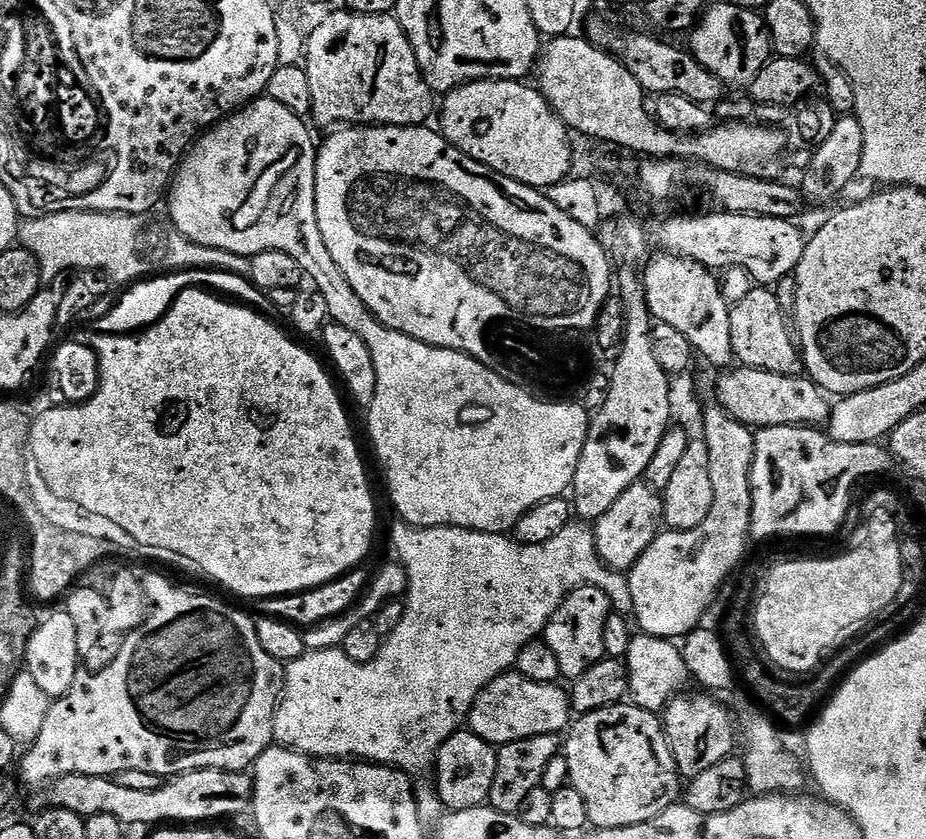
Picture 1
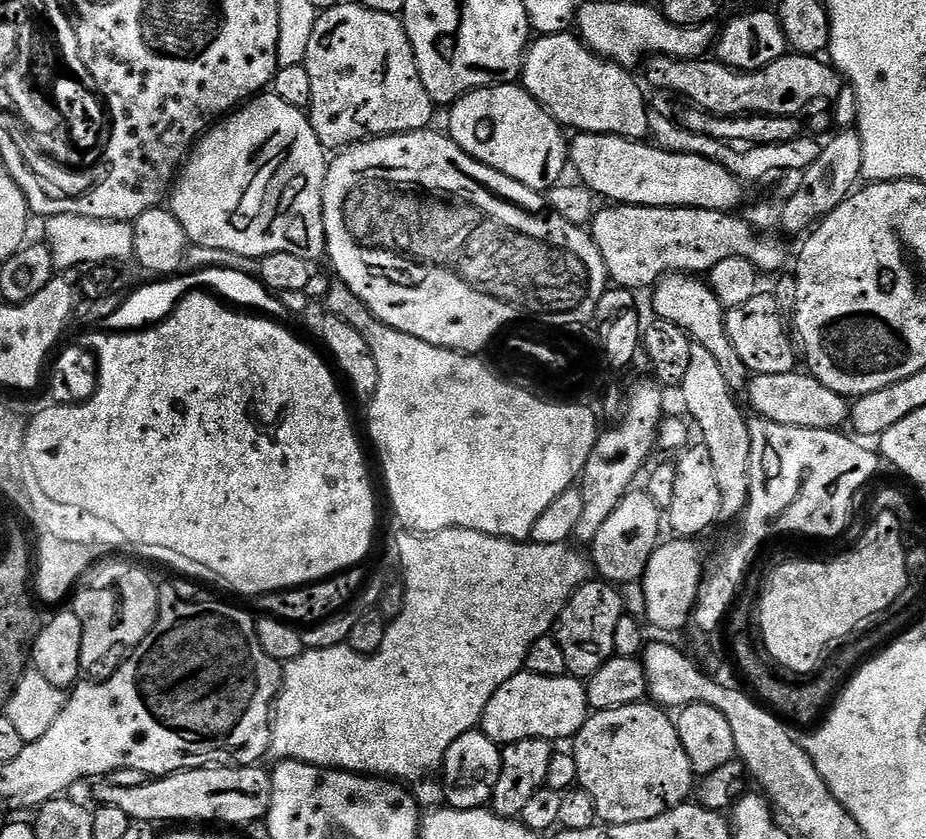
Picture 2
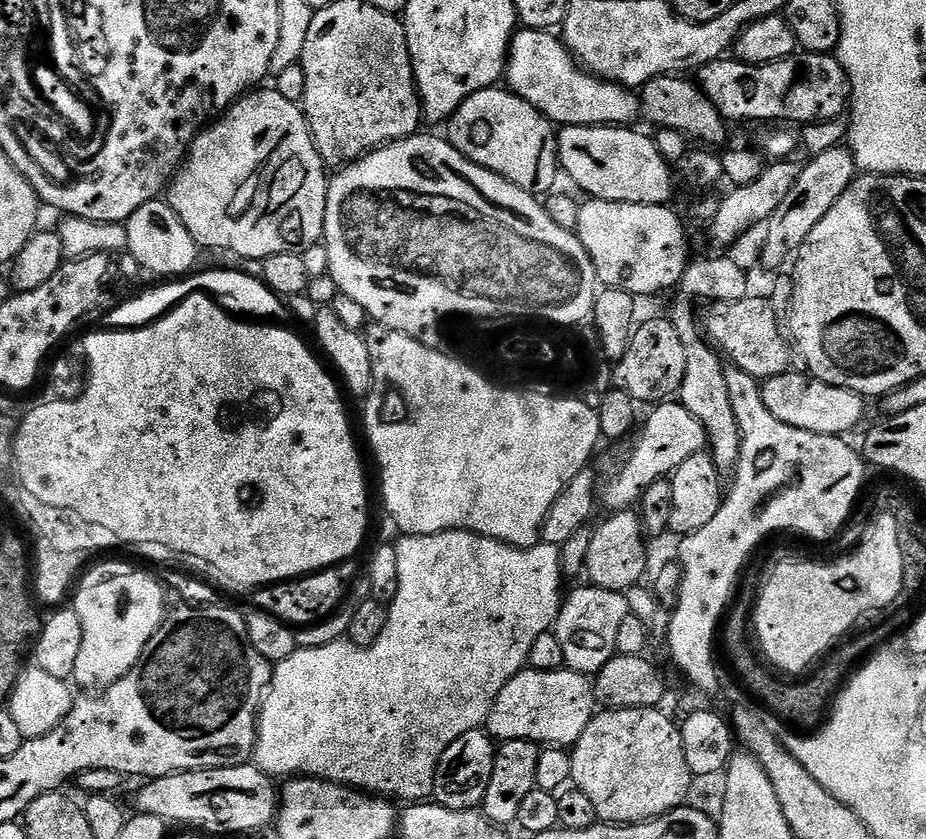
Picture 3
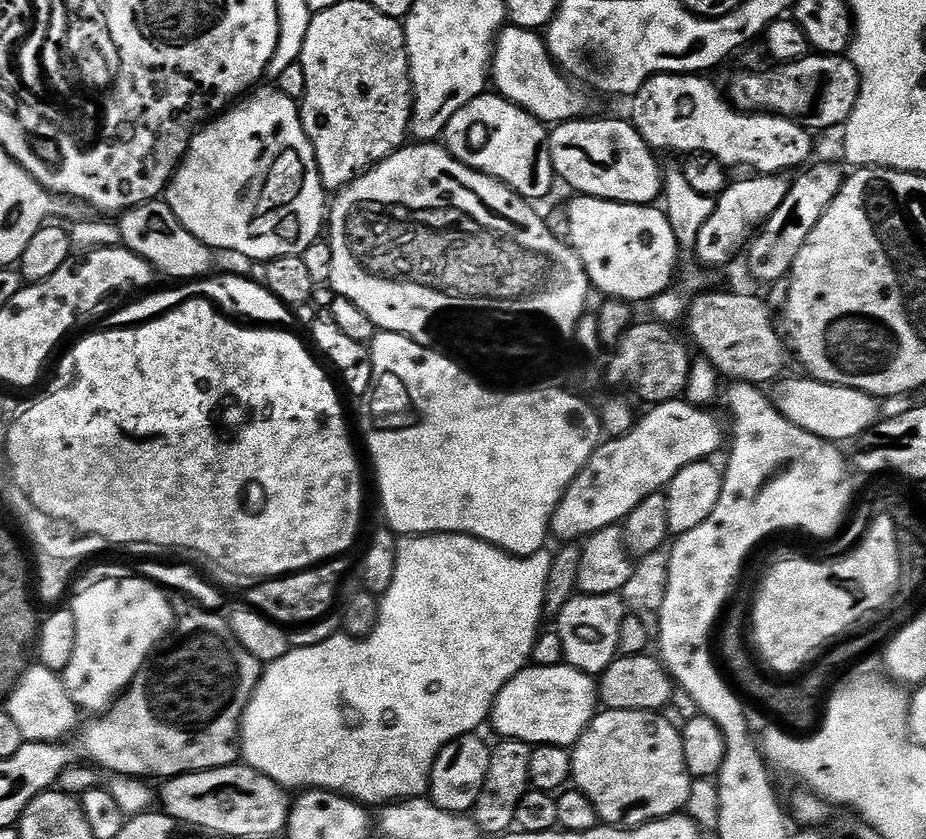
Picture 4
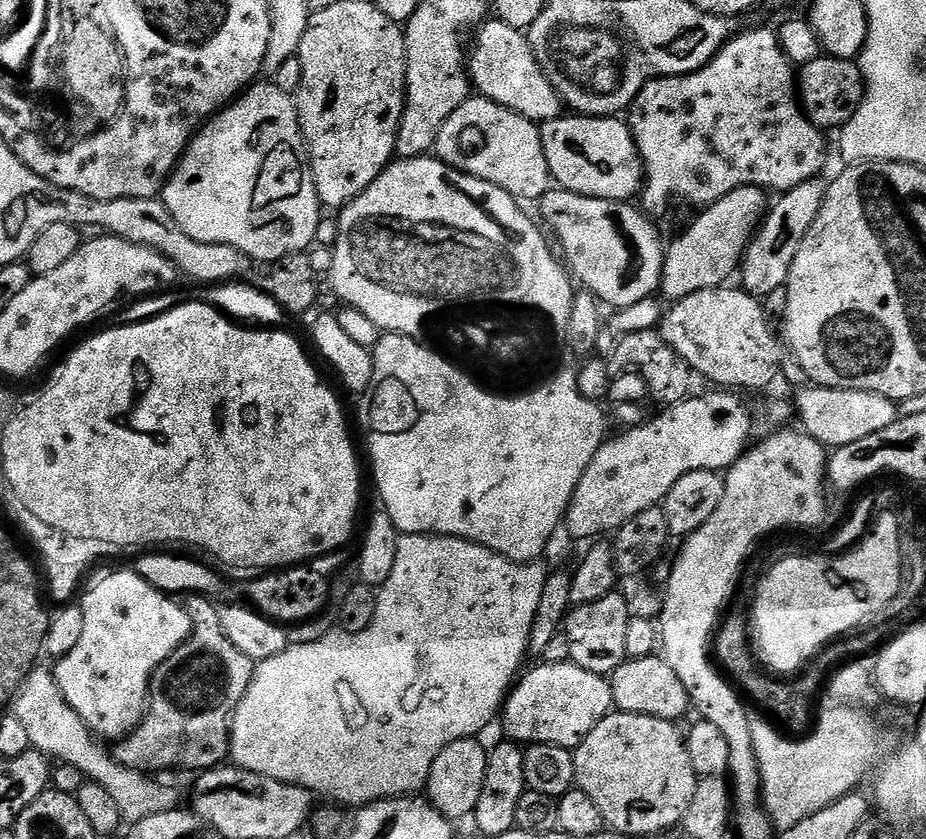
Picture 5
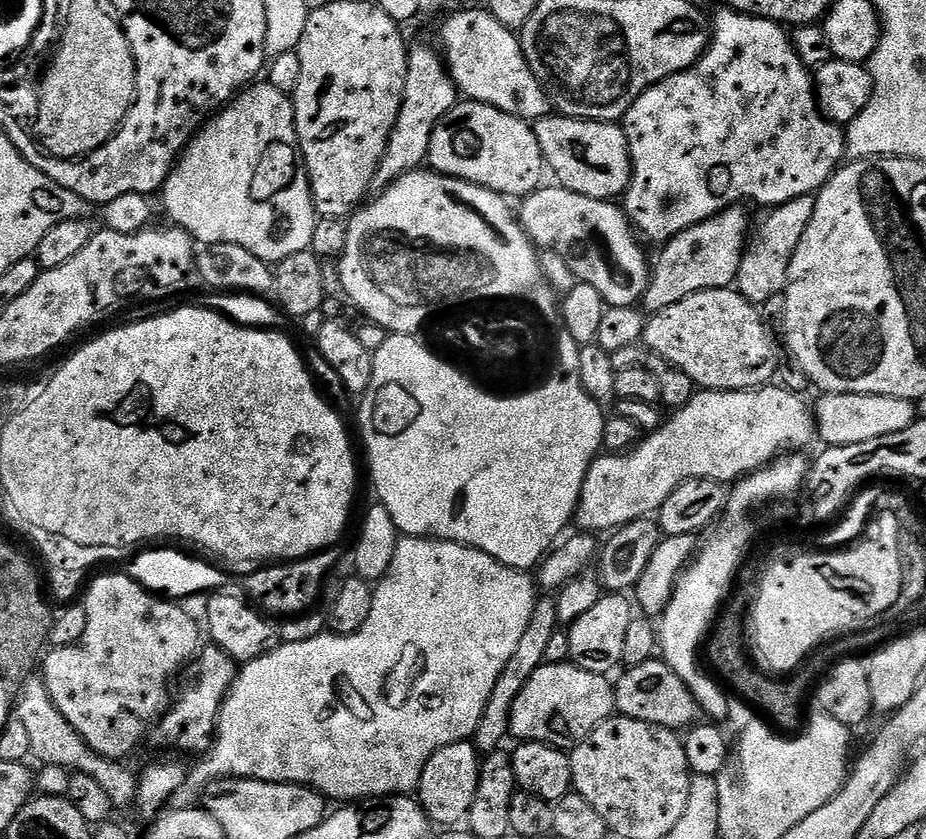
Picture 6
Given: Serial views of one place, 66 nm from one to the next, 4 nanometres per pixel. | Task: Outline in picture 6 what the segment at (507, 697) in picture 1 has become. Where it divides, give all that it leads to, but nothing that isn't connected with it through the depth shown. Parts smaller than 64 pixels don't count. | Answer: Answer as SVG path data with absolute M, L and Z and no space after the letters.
M567 662L564 664L547 664L535 672L522 686L522 694L514 701L514 710L510 714L509 733L520 742L534 744L549 744L555 748L571 749L573 745L581 744L591 732L613 715L616 707L614 684L607 675L598 672L587 672Z

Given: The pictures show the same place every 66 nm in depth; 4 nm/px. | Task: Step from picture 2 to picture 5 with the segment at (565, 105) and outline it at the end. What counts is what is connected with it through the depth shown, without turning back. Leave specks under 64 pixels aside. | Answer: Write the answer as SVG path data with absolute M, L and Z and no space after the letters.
M492 18L479 25L475 36L476 49L473 52L471 49L467 65L471 83L479 95L486 100L498 102L533 122L560 119L560 95L550 86L546 74L542 74L527 35L521 29L511 28L506 26L506 22Z

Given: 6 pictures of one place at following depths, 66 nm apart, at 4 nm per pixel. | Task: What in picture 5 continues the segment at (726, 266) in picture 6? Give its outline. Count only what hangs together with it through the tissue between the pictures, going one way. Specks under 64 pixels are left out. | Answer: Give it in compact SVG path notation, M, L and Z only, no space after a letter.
M739 187L738 190L731 191L724 195L718 202L705 207L703 212L688 228L688 230L678 237L672 244L665 247L662 278L660 279L660 292L669 299L670 302L681 300L696 293L698 290L717 288L725 285L731 275L737 273L744 252L752 239L768 209L767 193L756 187Z

